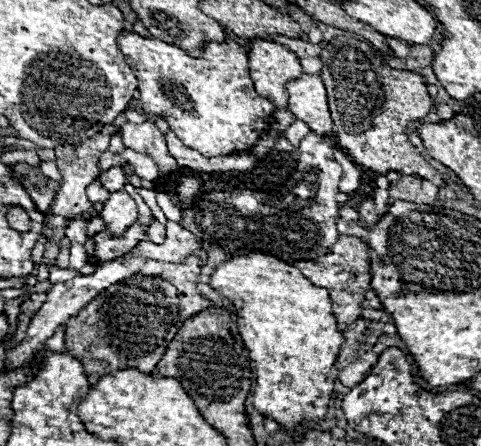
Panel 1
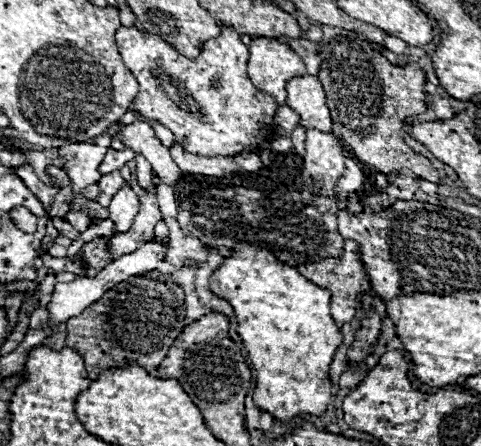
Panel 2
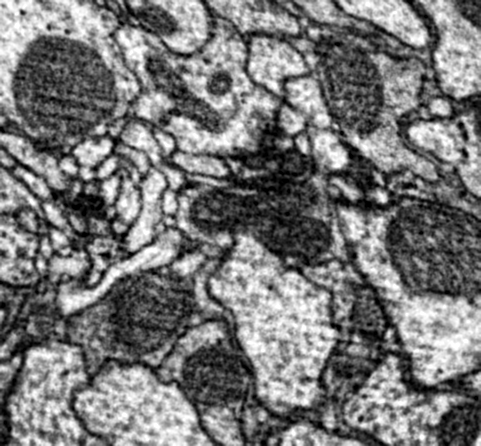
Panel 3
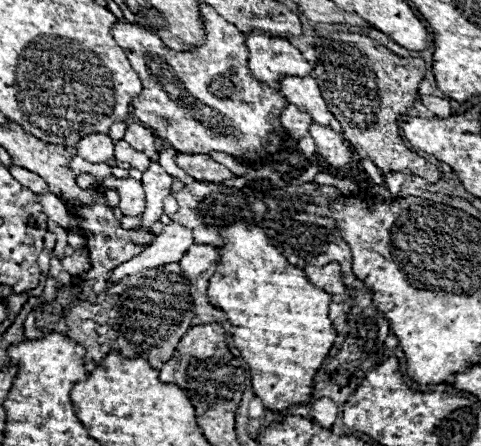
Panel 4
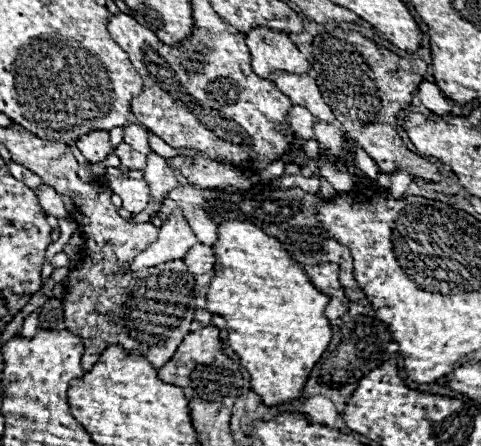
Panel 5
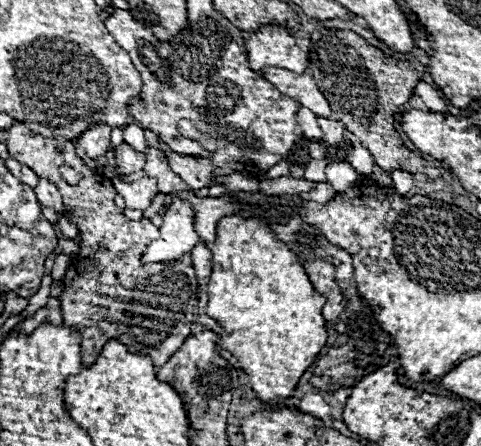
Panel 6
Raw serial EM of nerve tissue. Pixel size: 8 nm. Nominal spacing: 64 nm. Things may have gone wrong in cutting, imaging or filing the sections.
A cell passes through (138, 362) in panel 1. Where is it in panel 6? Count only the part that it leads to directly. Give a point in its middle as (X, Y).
(108, 292)

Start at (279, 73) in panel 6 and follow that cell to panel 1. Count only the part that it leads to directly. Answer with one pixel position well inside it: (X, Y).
(307, 94)

